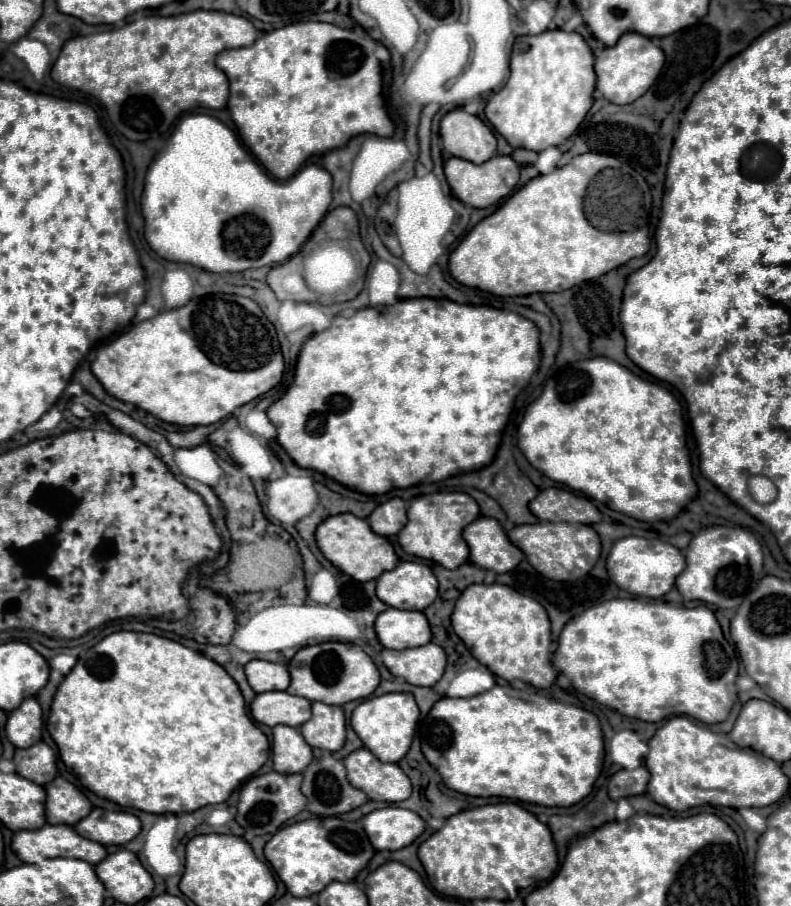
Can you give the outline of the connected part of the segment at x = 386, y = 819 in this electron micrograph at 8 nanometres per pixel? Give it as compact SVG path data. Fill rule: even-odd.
M384 807L364 819L366 835L376 851L398 851L408 847L424 831L424 821L410 809Z

